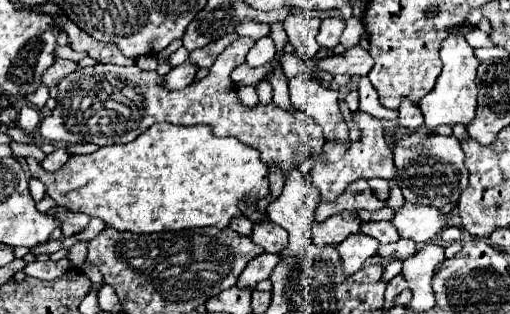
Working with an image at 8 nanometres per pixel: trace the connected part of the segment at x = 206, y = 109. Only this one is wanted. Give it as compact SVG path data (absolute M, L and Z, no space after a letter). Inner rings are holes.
M94 65L86 69L78 69L64 77L58 83L58 97L56 97L56 109L42 119L40 123L40 135L56 141L56 143L94 143L98 147L104 145L116 145L116 143L128 143L134 141L140 133L144 133L148 127L154 123L172 123L172 125L198 125L206 123L214 127L214 133L220 137L234 135L242 143L254 147L260 151L262 161L268 167L278 167L284 177L288 177L288 171L294 165L300 165L306 161L310 155L322 153L324 137L322 129L306 115L300 111L284 111L278 105L256 105L256 107L244 107L238 93L236 85L230 81L230 77L220 77L216 73L216 67L198 83L192 83L180 91L168 91L162 85L162 75L156 71L142 71L140 67L116 67L116 65Z

